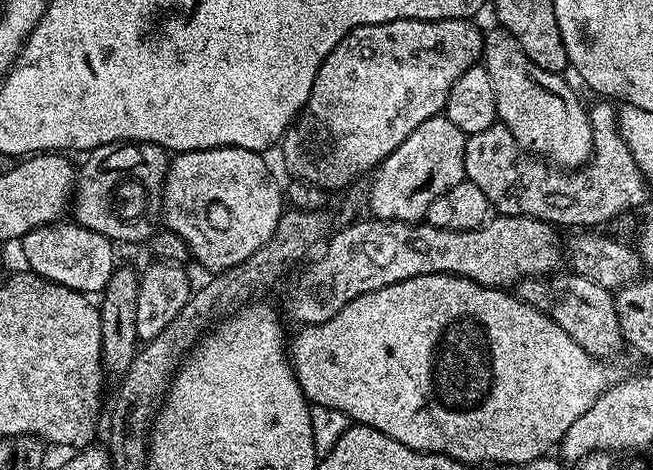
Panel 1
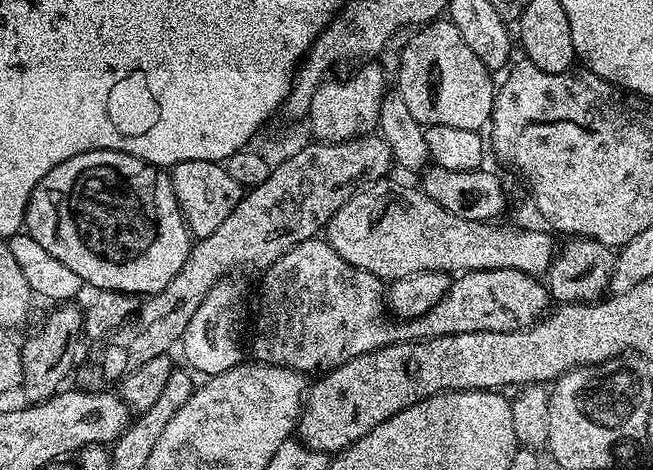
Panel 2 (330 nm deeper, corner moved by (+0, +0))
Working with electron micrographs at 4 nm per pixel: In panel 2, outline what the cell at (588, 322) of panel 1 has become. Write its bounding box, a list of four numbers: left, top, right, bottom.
[252,238,550,374]

